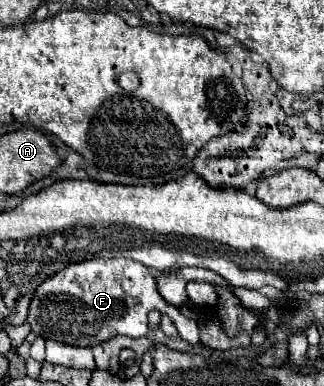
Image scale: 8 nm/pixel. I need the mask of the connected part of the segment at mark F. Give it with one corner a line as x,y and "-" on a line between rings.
121,257
87,259
67,265
37,287
37,293
29,303
27,325
37,337
53,339
67,345
89,347
103,343
115,335
145,337
149,331
147,313
151,309
167,313
175,321
177,331
185,341
189,341
191,345
199,341
197,321
181,315
177,307
165,303
165,299
157,293
157,283
151,271
145,269
145,265
137,265
137,261

